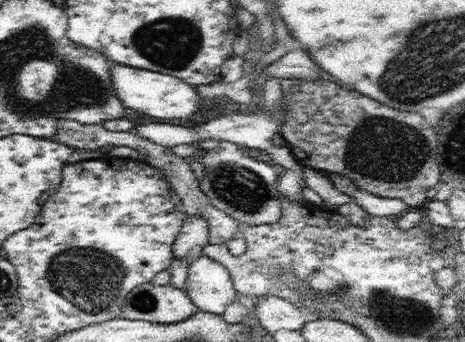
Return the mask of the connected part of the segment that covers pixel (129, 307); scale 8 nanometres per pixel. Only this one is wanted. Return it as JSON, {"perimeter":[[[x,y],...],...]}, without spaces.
{"perimeter":[[[153,282],[140,284],[120,302],[122,319],[147,320],[158,324],[182,322],[199,310],[188,291],[176,288],[172,283],[164,286]]]}

